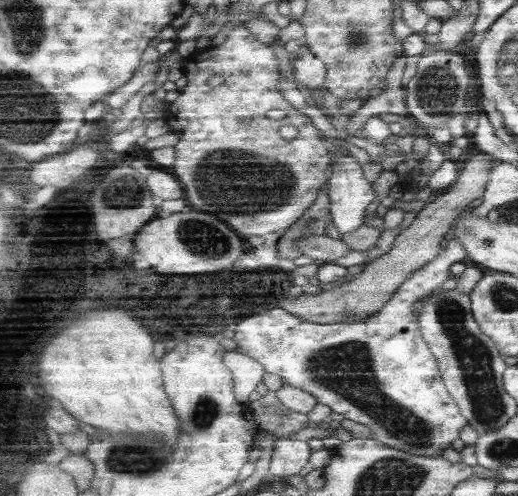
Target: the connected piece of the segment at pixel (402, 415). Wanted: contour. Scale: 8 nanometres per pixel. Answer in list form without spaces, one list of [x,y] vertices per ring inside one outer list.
[[[452,239],[441,255],[414,271],[383,309],[365,321],[322,324],[301,319],[281,307],[262,311],[261,315],[245,319],[237,328],[234,339],[238,344],[237,351],[260,361],[266,373],[283,377],[285,387],[303,389],[315,396],[318,403],[328,405],[351,421],[362,423],[371,429],[372,437],[380,443],[411,455],[441,457],[443,449],[451,448],[451,443],[461,437],[459,433],[468,424],[468,419],[444,385],[436,355],[421,335],[419,315],[413,303],[444,285],[451,278],[451,267],[465,258],[468,256],[463,245]]]

